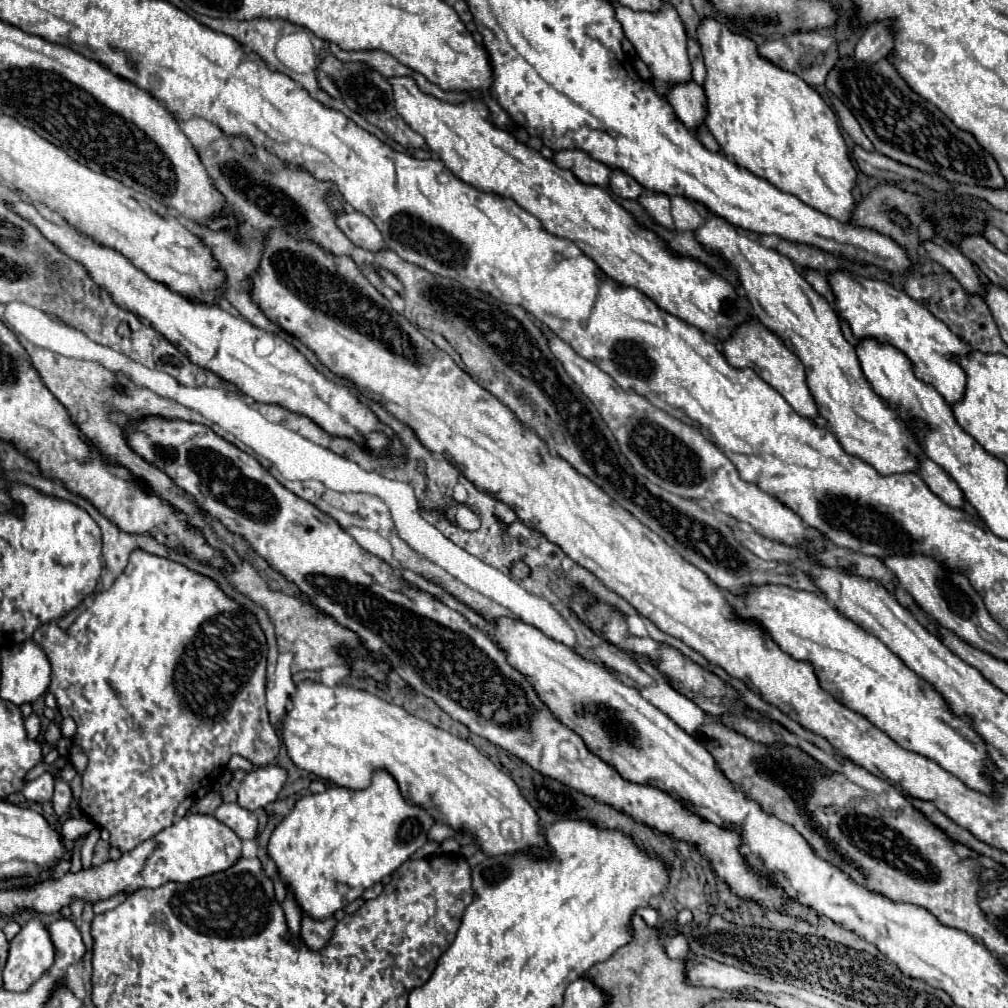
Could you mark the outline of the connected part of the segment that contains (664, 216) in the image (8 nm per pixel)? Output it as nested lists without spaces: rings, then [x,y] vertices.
[[[645,191],[639,195],[639,205],[645,209],[645,213],[661,227],[675,231],[675,223],[671,217],[671,203],[669,197],[663,193],[653,193],[653,191]]]

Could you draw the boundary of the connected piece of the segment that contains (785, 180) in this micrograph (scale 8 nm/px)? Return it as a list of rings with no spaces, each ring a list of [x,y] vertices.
[[[715,17],[701,19],[697,25],[697,41],[707,67],[707,77],[703,83],[707,95],[705,125],[719,141],[725,155],[731,157],[739,167],[745,167],[753,175],[767,179],[777,189],[795,195],[809,207],[839,221],[849,221],[849,211],[853,207],[851,189],[855,185],[857,173],[839,131],[837,115],[821,99],[821,95],[795,73],[783,71],[781,67],[763,59],[757,51],[757,43],[751,37],[733,33]]]

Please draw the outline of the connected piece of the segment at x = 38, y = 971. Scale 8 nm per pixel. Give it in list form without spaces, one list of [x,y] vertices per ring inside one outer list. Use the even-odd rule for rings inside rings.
[[[31,919],[11,941],[3,969],[5,991],[27,991],[53,965],[53,943],[45,925]]]

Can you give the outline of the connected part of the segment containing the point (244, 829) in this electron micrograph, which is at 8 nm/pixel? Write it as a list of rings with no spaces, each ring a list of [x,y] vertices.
[[[221,803],[215,811],[215,819],[231,827],[241,839],[257,837],[257,815],[253,811],[239,807],[237,803]]]

